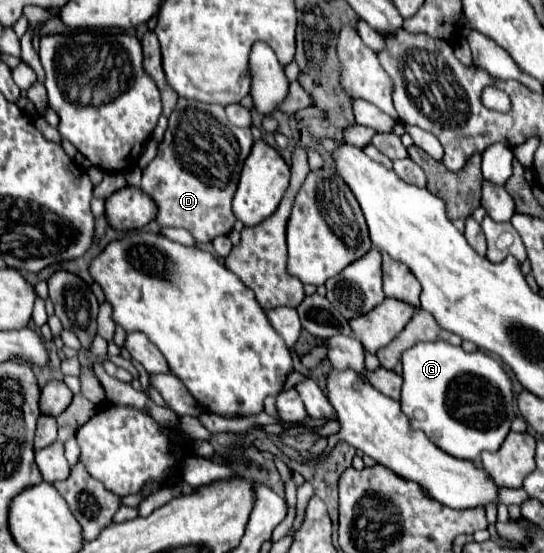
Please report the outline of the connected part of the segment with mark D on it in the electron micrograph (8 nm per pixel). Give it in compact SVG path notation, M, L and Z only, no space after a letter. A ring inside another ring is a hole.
M180 97L176 109L170 115L164 139L158 145L158 153L142 173L142 191L148 193L158 205L156 221L162 227L182 227L190 231L198 243L210 243L218 235L228 235L236 221L232 213L232 197L236 193L240 171L246 157L250 155L252 145L254 139L250 129L232 125L224 113L224 107Z

